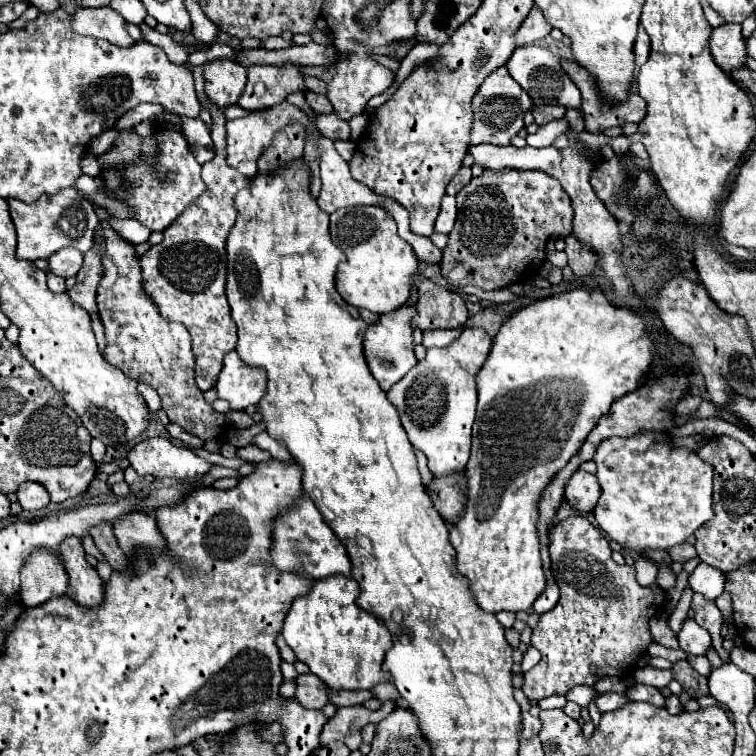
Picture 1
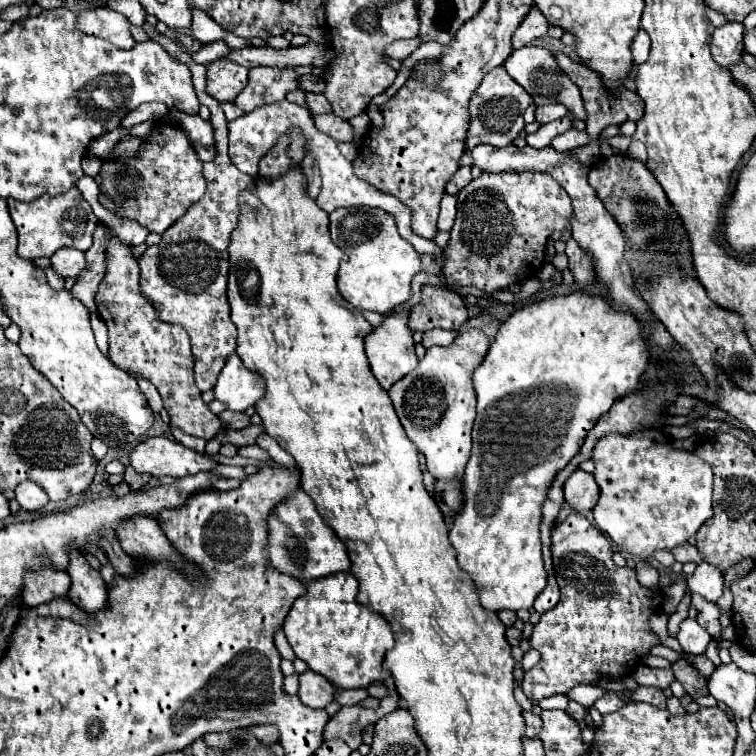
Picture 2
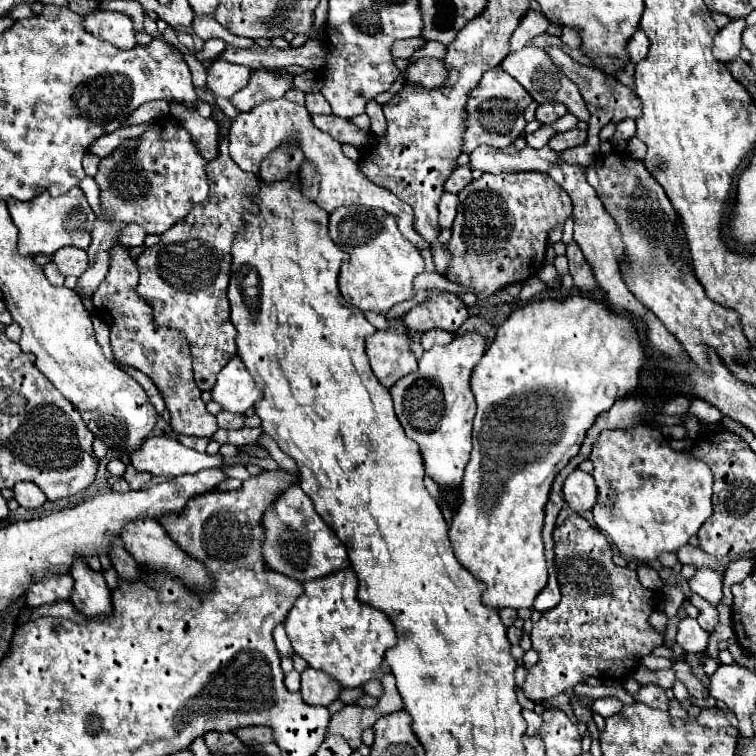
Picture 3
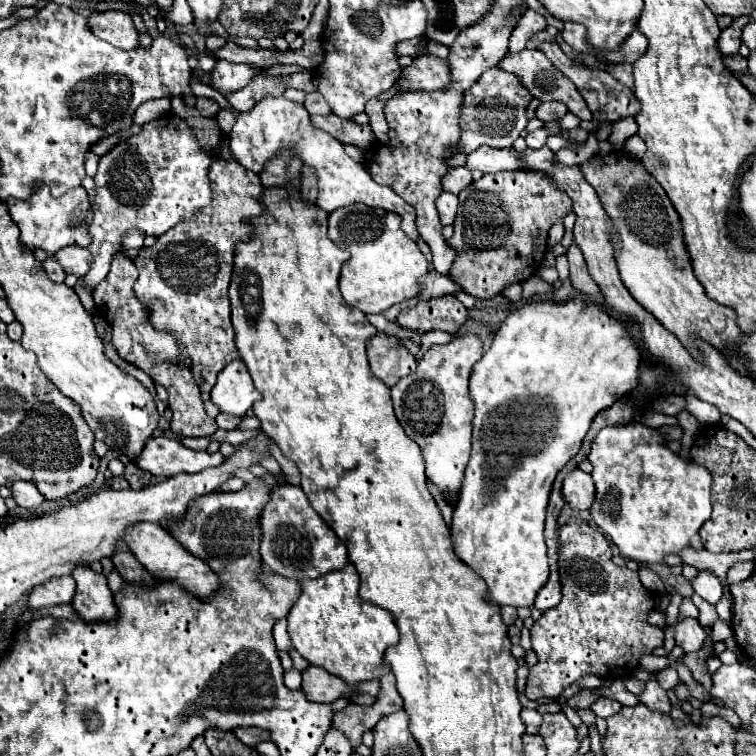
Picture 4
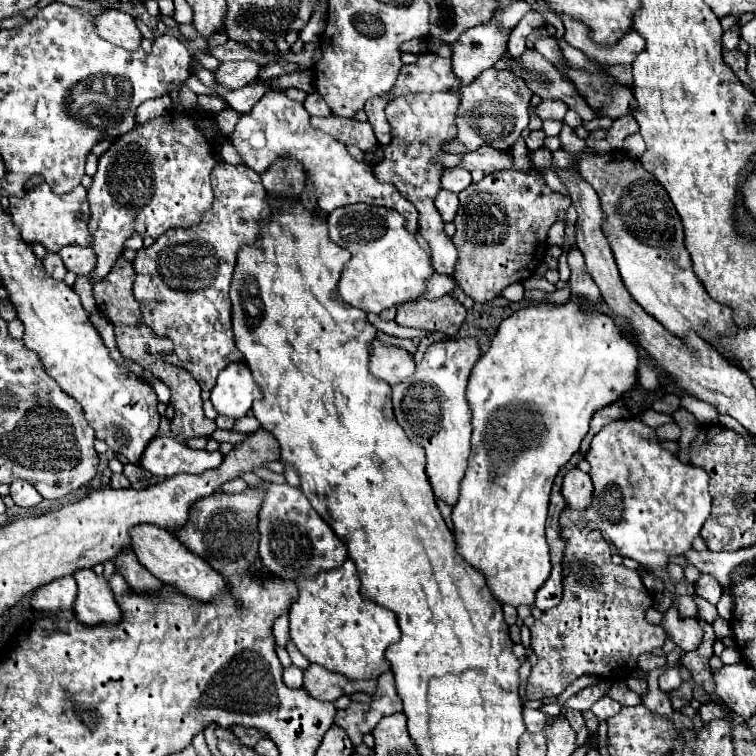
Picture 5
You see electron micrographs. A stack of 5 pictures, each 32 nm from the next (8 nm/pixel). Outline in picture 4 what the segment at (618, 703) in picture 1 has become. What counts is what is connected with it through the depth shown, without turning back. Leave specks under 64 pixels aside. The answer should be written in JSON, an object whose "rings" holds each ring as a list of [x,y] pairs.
{"rings":[[[598,698],[598,700],[592,704],[592,712],[594,712],[596,716],[600,716],[600,718],[610,718],[610,716],[614,716],[616,712],[620,712],[620,708],[622,708],[622,704],[616,702],[616,700],[612,700],[612,698]]]}

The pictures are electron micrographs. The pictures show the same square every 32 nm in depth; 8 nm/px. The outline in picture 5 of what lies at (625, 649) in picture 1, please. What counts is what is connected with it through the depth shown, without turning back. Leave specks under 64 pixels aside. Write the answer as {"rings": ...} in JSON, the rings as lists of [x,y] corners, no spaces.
{"rings":[[[566,526],[562,528],[562,538],[566,542],[566,556],[564,556],[564,564],[568,564],[568,572],[564,574],[564,596],[562,596],[562,602],[550,610],[546,610],[534,624],[530,627],[531,632],[531,648],[534,650],[534,654],[538,656],[538,664],[532,668],[532,674],[528,678],[528,688],[526,688],[526,696],[528,700],[542,700],[542,698],[556,698],[560,696],[576,678],[584,676],[584,674],[592,674],[592,676],[600,676],[602,680],[628,680],[636,670],[636,660],[640,654],[644,652],[652,652],[656,648],[662,648],[664,640],[666,640],[666,632],[662,626],[650,626],[644,618],[644,610],[648,606],[652,606],[652,596],[648,594],[640,574],[636,570],[630,570],[626,566],[616,566],[612,564],[610,560],[610,544],[602,538],[602,534],[598,530],[588,530],[588,528],[578,528],[578,526]]]}

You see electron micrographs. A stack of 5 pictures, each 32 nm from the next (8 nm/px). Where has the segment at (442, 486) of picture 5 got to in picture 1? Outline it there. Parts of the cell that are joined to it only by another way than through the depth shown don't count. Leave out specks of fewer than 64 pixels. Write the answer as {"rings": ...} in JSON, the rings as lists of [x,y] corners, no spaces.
{"rings":[[[466,328],[450,346],[446,348],[430,348],[426,358],[420,360],[396,386],[388,390],[390,402],[396,406],[400,414],[400,422],[410,438],[410,442],[422,450],[428,458],[430,472],[438,476],[450,476],[454,472],[464,472],[466,462],[470,458],[470,430],[476,418],[476,384],[474,374],[484,364],[490,352],[492,340],[482,328]]]}

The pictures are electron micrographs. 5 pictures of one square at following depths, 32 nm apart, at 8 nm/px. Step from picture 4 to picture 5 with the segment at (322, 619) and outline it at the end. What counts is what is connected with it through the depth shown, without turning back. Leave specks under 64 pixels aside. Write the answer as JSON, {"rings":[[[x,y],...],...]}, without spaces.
{"rings":[[[350,558],[336,570],[324,570],[310,578],[296,578],[296,586],[298,586],[298,596],[290,606],[290,638],[310,662],[320,664],[332,672],[340,672],[350,680],[358,680],[358,678],[368,680],[380,676],[384,668],[388,668],[388,660],[384,652],[390,644],[400,640],[396,614],[360,594],[360,580],[356,576],[356,568]]]}

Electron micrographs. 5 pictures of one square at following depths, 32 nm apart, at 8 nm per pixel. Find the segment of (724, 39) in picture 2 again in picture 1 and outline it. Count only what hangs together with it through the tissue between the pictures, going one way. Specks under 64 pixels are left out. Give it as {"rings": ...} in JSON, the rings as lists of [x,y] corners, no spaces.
{"rings":[[[722,24],[714,28],[712,38],[710,38],[710,50],[712,50],[714,62],[722,70],[730,72],[732,68],[742,66],[746,58],[742,26],[740,24]]]}

